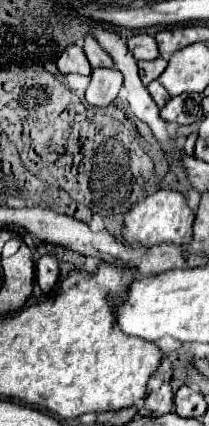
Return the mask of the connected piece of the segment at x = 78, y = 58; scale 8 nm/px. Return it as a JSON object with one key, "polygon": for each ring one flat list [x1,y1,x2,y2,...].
{"polygon":[[70,46,58,58,58,70,62,74,76,72,76,74,82,74,82,76,90,76,92,68,90,68,90,62,88,62,86,54,82,52,82,48,80,46]]}

